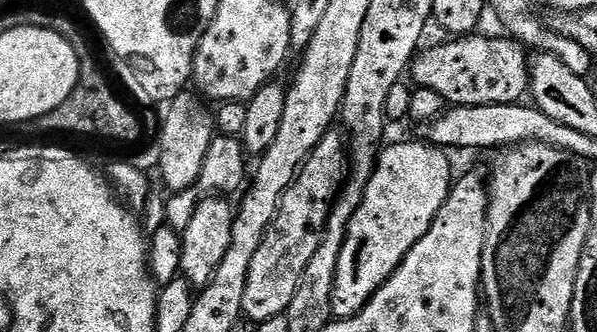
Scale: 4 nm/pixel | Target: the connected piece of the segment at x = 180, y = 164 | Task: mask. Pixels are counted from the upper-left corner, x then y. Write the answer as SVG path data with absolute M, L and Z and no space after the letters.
M183 90L165 107L158 138L158 172L169 193L193 189L214 137L216 122L208 107L195 93Z

